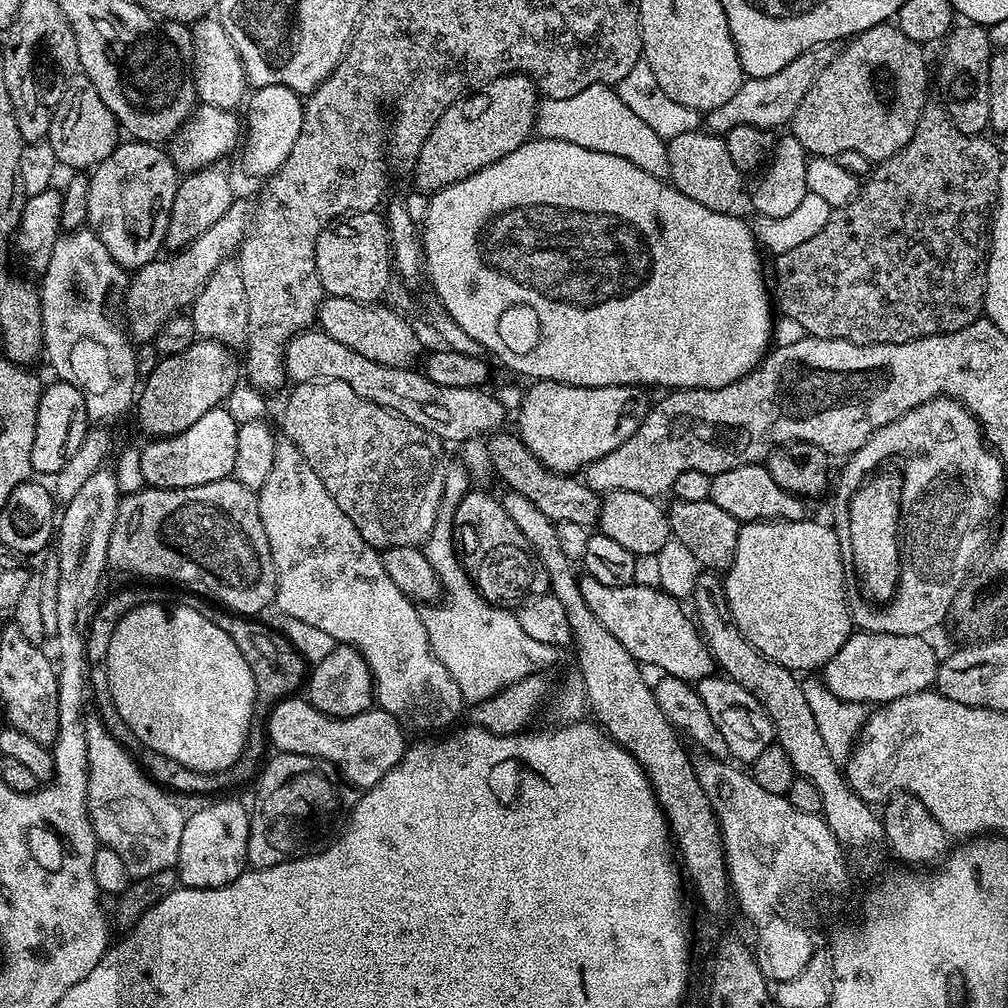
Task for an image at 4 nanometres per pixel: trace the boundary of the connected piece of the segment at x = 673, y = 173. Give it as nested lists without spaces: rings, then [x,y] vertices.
[[[697,130],[678,134],[678,138],[667,141],[668,175],[673,188],[677,188],[686,198],[694,198],[702,206],[715,212],[728,212],[731,204],[740,196],[742,174],[726,150],[726,142],[719,135],[707,130]]]

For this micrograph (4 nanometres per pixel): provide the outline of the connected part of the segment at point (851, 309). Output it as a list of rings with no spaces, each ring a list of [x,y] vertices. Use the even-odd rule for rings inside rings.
[[[925,103],[922,114],[918,118],[918,126],[898,154],[888,160],[879,161],[870,175],[863,181],[856,197],[833,211],[832,216],[810,238],[810,242],[802,242],[802,246],[794,246],[794,250],[781,252],[776,260],[776,288],[774,300],[780,308],[797,324],[801,333],[826,338],[827,340],[845,340],[851,344],[905,344],[911,340],[921,340],[927,336],[944,336],[948,332],[957,332],[981,319],[984,312],[984,283],[988,269],[988,249],[990,247],[990,213],[1000,199],[1000,166],[1002,153],[995,143],[987,140],[987,135],[967,136],[948,116],[948,109],[943,103]]]

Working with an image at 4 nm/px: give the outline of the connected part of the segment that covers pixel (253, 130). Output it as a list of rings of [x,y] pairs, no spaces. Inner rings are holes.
[[[268,86],[255,89],[244,106],[244,154],[242,162],[250,176],[267,178],[284,164],[296,138],[302,132],[305,107],[299,93],[284,86]]]

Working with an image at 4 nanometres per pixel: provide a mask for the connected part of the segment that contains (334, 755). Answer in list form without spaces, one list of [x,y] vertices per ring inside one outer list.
[[[281,699],[268,716],[268,736],[276,752],[306,754],[328,760],[349,785],[357,784],[360,790],[373,788],[404,757],[405,729],[386,709],[373,706],[353,716],[327,716],[307,699],[296,699]]]

